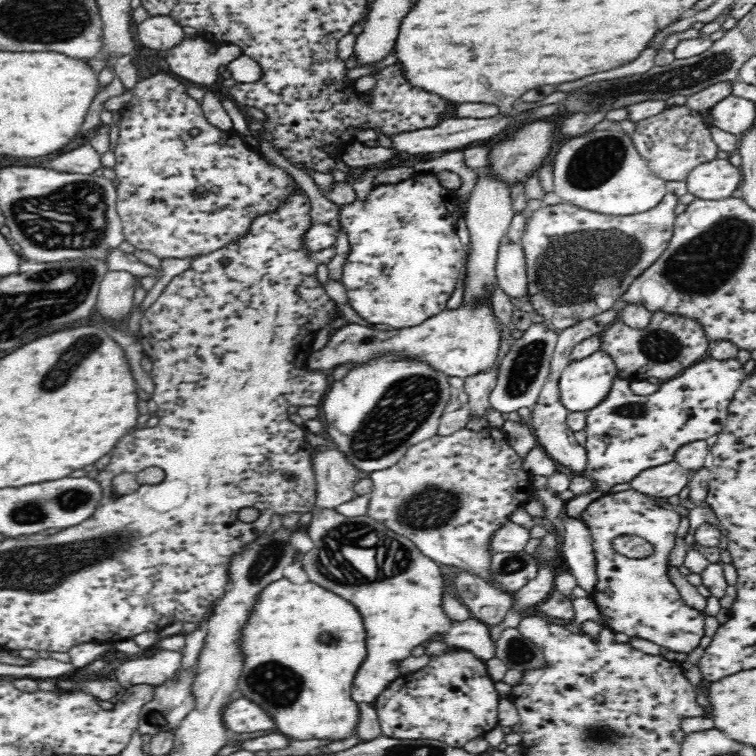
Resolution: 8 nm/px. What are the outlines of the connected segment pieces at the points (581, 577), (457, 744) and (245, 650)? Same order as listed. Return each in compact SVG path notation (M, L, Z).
M562 517L566 529L565 536L560 540L560 552L566 560L567 568L588 593L592 593L598 577L597 559L593 549L593 538L584 521Z
M466 649L453 650L439 655L429 655L428 664L416 672L400 675L375 702L378 720L384 735L395 739L432 739L454 748L462 748L474 738L484 737L486 732L499 725L498 706L502 697L496 691L495 682L488 675L486 662Z
M284 578L267 584L254 600L239 632L242 668L237 690L260 706L266 714L276 714L278 733L292 740L350 740L356 737L360 708L351 695L353 680L366 658L363 618L350 602L316 584L290 584Z

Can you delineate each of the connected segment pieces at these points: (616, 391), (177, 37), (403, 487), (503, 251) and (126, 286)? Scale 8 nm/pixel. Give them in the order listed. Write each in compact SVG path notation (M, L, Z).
M712 356L700 359L698 363L685 368L673 379L659 382L656 392L648 396L638 396L630 390L629 381L616 376L614 386L604 402L588 410L588 423L585 429L587 443L586 468L581 472L594 481L595 490L605 491L616 483L632 480L640 471L654 468L675 460L678 448L695 440L706 440L720 435L728 421L728 408L740 383L746 378L746 368L738 358L719 360Z
M167 16L148 17L137 26L138 40L150 50L172 50L190 36L175 20Z
M485 427L479 431L470 431L464 428L448 436L438 436L435 434L428 440L423 440L407 448L406 452L396 461L396 464L390 465L385 469L369 472L365 475L373 482L373 489L369 494L370 506L368 506L367 512L370 518L382 522L386 528L398 532L400 536L406 536L408 540L411 540L419 548L419 551L424 556L428 556L428 558L439 565L470 569L476 575L480 575L486 582L487 568L490 567L490 558L492 558L492 552L487 550L487 542L490 535L508 521L508 516L510 516L511 512L514 512L516 508L524 507L535 490L531 483L532 474L524 468L522 459L516 454L512 446L510 446L509 440L506 438L506 433L502 429L491 427Z
M506 237L500 243L495 271L499 288L510 298L528 296L525 254L519 242Z
M110 269L102 279L96 306L104 320L122 322L133 311L134 293L140 282L129 272Z

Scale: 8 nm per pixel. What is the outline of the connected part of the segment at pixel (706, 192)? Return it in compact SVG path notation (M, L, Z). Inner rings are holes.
M716 159L700 164L685 180L687 190L695 199L722 200L733 196L740 186L742 174L728 159Z

